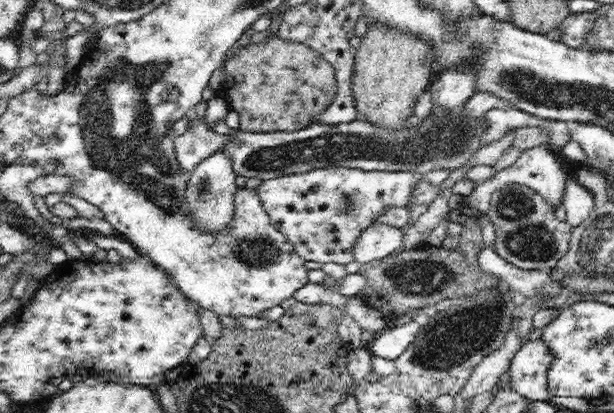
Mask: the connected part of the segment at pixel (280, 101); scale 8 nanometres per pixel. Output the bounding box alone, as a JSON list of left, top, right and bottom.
[222,35,337,133]

